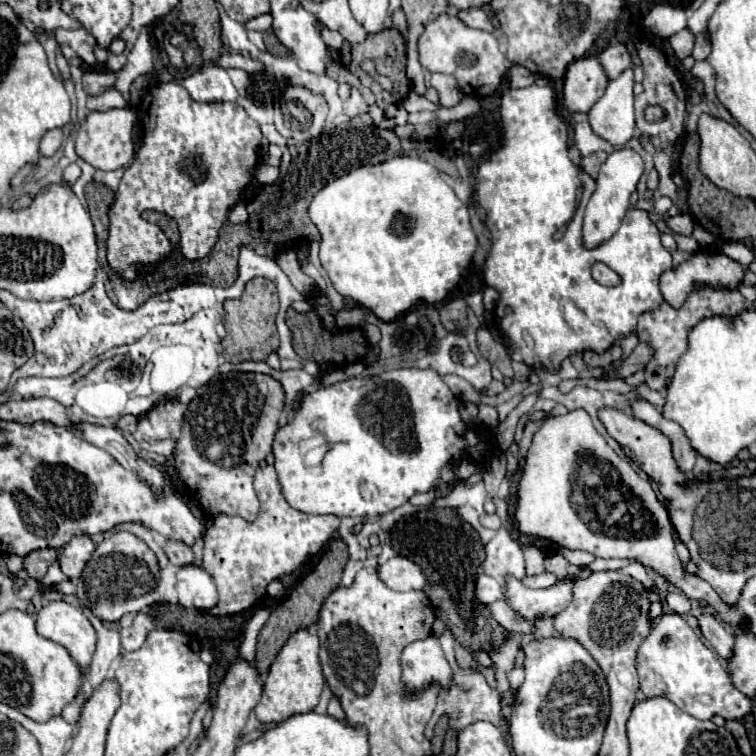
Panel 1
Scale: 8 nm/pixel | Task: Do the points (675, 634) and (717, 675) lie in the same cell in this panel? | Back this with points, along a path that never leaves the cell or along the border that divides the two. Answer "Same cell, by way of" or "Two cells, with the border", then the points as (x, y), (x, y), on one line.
Same cell, by way of (709, 679)

